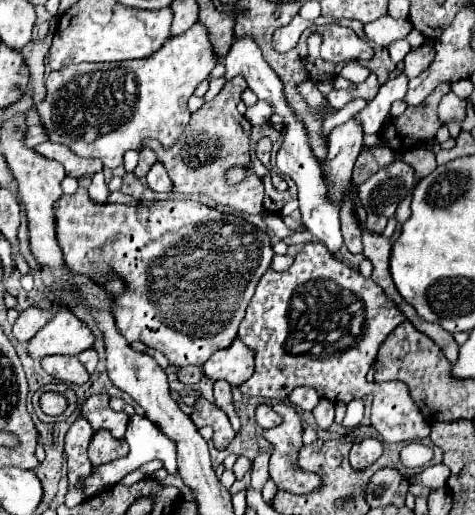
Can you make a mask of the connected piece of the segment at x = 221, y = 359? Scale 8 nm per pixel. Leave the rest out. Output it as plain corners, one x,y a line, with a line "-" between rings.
237,337
229,349
217,351
205,365
203,373
213,381
227,381
231,387
239,387
253,375
253,355
245,345
241,345
241,339

